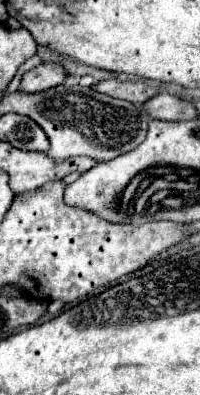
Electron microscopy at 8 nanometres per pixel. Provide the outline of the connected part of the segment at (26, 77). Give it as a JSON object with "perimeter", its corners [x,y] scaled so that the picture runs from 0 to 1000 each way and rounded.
{"perimeter":[[[195,162],[185,172],[145,177],[115,187],[105,197],[105,218],[95,218],[95,233],[105,238],[195,238],[195,233],[225,233],[265,218],[295,218],[315,203],[325,203],[325,177],[295,167],[295,162]]]}

